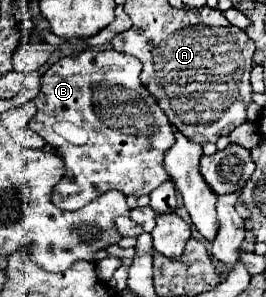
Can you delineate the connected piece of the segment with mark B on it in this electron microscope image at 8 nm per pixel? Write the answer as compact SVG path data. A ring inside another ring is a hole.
M89 50L75 58L61 58L41 76L41 92L35 98L37 116L29 128L37 132L47 144L57 148L63 158L67 174L53 189L52 202L63 210L79 210L107 190L119 190L125 196L149 195L159 184L169 180L165 174L165 150L173 146L173 126L157 100L139 80L141 62L133 56L115 50Z

